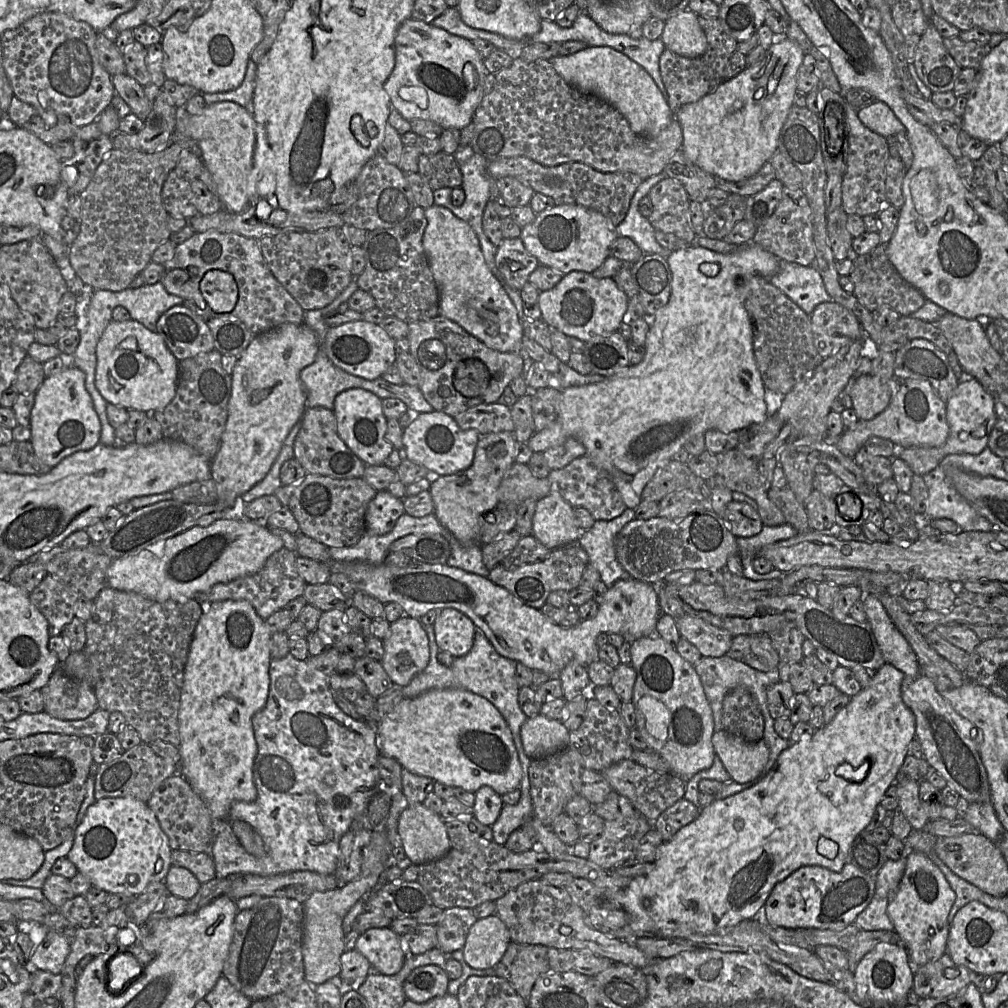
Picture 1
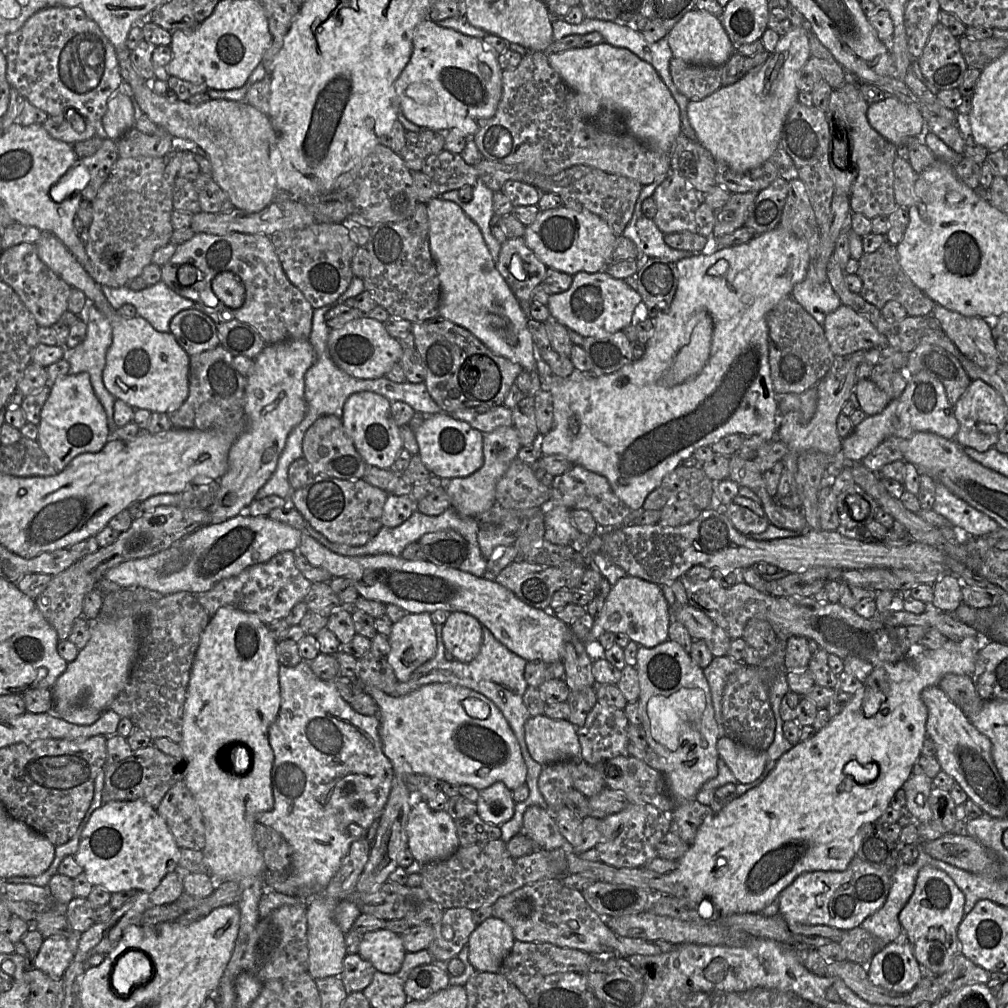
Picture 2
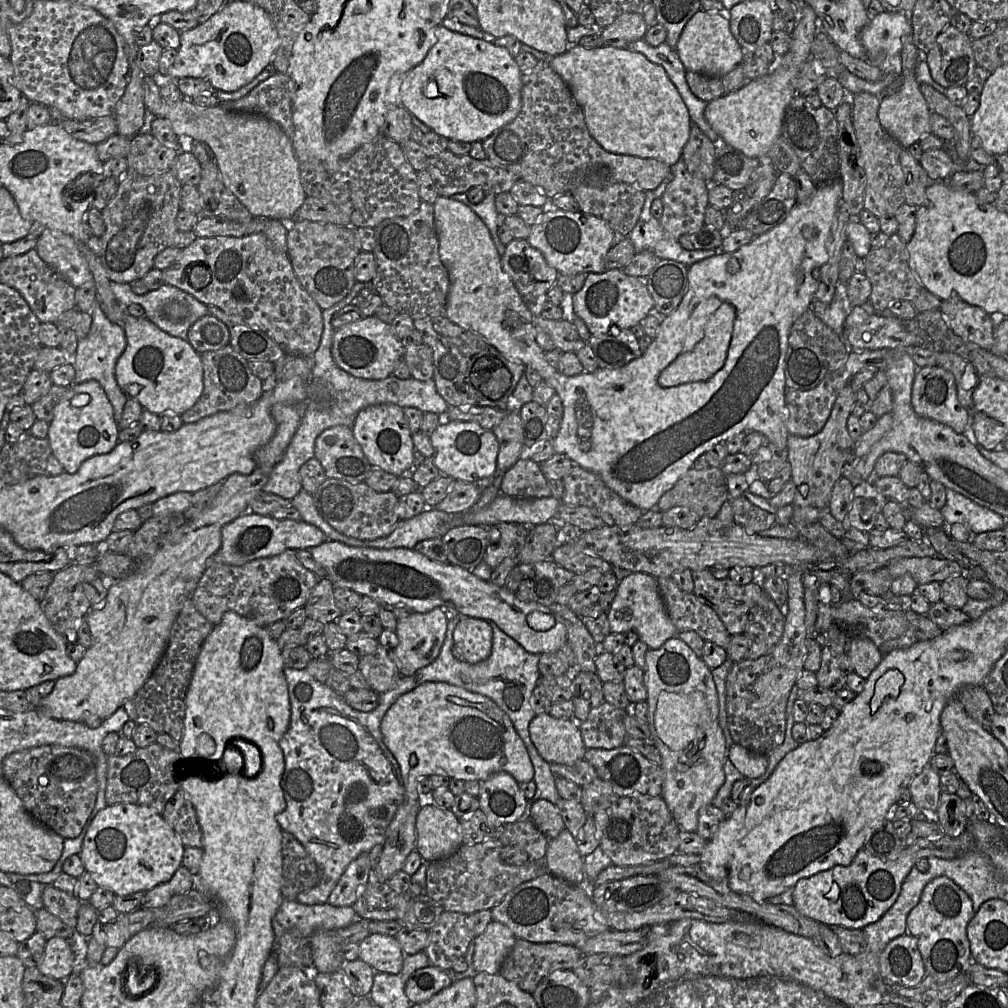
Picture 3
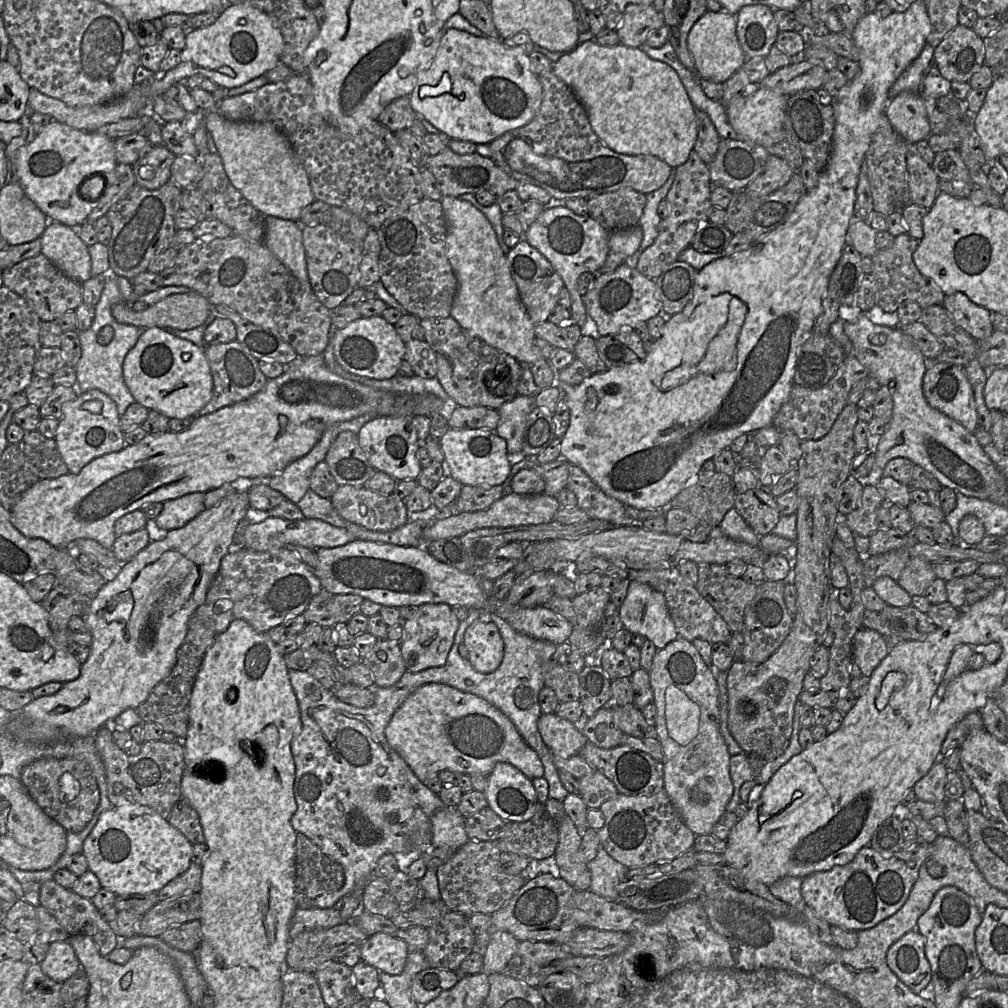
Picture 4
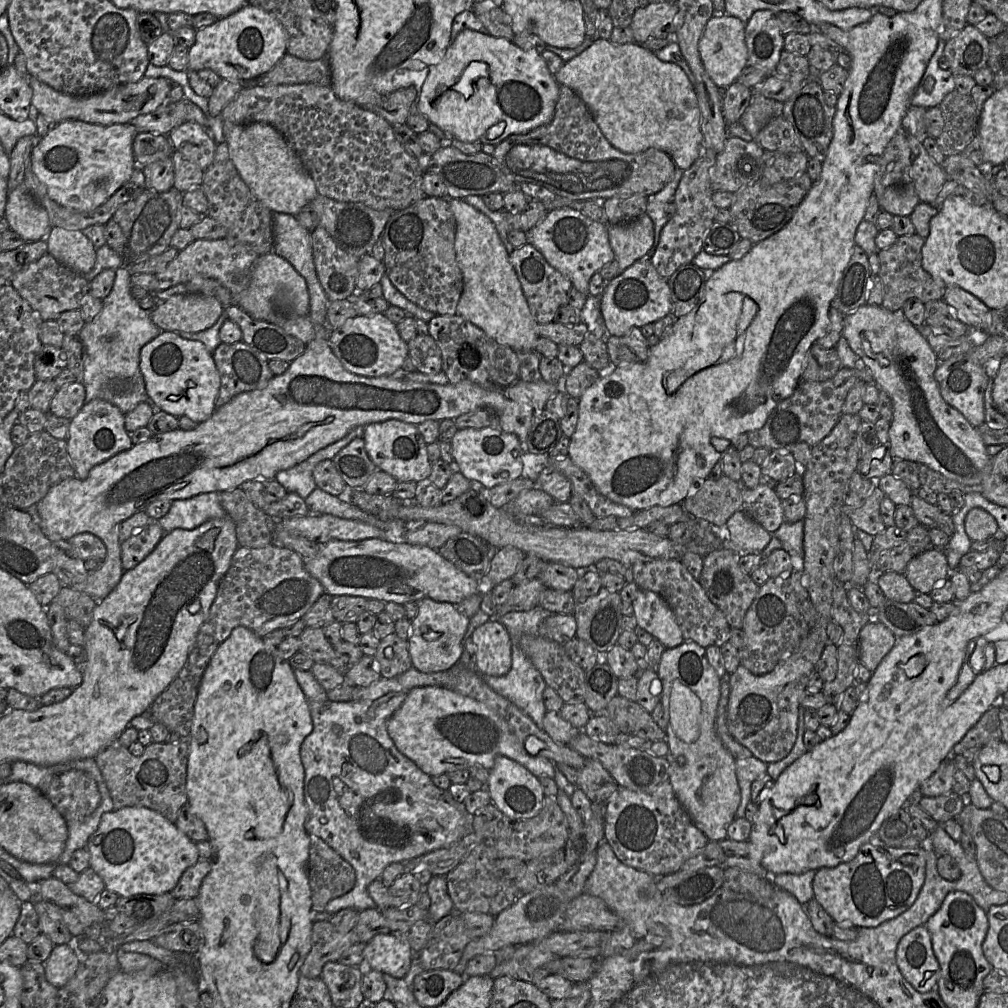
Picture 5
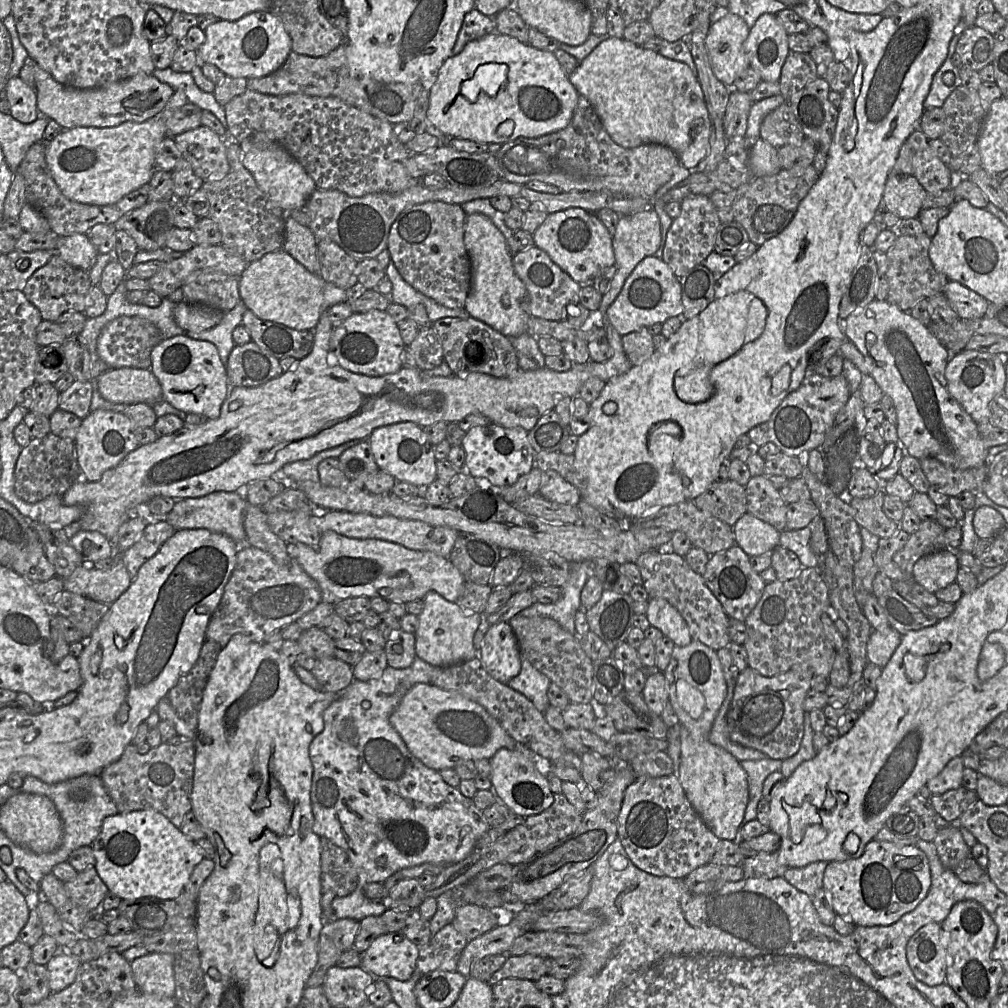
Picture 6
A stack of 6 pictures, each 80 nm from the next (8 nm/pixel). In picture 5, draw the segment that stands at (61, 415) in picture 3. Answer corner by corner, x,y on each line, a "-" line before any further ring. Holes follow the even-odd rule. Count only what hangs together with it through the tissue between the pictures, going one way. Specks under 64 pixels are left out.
102,399
85,402
79,413
70,419
66,439
67,452
75,470
75,478
84,480
90,470
113,456
133,447
130,433
125,429
125,415
111,403

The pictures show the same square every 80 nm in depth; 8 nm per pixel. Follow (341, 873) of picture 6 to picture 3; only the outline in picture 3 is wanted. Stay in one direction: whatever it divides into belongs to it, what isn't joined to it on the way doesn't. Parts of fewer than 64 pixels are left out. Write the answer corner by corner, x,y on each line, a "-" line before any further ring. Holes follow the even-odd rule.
282,830
282,886
284,899
296,901
299,894
321,881
321,868
316,860
289,833

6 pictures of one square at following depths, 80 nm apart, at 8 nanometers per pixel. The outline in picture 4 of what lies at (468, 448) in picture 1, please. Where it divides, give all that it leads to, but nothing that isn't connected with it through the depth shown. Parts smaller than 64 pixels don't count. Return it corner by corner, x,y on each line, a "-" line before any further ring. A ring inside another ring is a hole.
452,429
438,441
444,454
445,475
462,485
493,487
505,483
511,476
512,464
508,458
507,442
496,430

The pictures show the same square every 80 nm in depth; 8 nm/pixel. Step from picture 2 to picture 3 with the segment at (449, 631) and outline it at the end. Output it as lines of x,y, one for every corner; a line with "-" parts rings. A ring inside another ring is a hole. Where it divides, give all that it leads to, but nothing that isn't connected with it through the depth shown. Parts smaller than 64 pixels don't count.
460,615
453,631
453,645
461,650
466,662
475,664
486,660
491,654
492,639
488,621

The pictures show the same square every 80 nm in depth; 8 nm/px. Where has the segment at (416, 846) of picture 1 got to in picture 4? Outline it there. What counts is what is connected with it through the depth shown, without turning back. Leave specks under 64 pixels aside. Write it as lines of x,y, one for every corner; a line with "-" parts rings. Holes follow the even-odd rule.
443,807
431,818
431,844
435,850
457,851
469,838
465,829
465,817
456,807

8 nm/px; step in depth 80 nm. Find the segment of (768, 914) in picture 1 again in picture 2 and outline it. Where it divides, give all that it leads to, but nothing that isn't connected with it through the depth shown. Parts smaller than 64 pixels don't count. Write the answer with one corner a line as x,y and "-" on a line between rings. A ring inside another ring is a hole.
854,857
845,871
812,871
798,876
777,898
779,915
787,921
805,925
824,925
842,931
861,927
862,922
885,903
895,870
875,868

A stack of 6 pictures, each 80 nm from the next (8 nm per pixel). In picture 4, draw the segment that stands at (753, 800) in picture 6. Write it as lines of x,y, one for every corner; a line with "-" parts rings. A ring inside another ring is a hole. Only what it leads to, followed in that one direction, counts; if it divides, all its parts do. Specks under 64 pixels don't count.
745,753
731,756
730,776
734,786
734,793
726,806
727,812
734,812
740,803
741,786
745,782
755,779
765,763
767,762
756,758
750,758

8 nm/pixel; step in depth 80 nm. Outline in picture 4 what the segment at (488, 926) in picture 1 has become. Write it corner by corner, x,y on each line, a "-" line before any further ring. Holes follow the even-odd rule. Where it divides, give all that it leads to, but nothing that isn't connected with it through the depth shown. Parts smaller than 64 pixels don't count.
507,931
492,933
483,950
483,972
501,973
517,951
519,941

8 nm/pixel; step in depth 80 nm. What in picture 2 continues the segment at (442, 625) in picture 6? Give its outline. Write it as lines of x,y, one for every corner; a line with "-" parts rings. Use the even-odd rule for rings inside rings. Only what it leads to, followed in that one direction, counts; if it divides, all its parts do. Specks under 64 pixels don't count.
430,613
406,614
398,622
393,623
388,639
390,651
386,660
398,682
408,681
417,668
435,656
437,636

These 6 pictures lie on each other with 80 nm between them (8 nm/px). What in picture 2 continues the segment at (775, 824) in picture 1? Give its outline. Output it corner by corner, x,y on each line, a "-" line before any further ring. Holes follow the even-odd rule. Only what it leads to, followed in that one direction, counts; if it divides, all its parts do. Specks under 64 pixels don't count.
984,634
966,637
959,641
947,640
939,649
916,649
911,655
894,663
885,663
876,667
858,690
847,706
816,735
804,742
799,742
791,750
784,753
777,761
774,769
766,779
755,788
729,802
720,812
707,819
697,830
695,839
688,851
677,861
674,870
664,875
664,894
684,901
694,902
698,908
703,899
709,900
721,915
740,913
761,913
761,911
775,902
780,893
788,887
798,876
812,871
845,871
852,859
856,856
863,838
873,828
880,816
889,807
893,794
901,789
903,784
911,777
912,768
916,760
922,756
921,751
926,739
927,708
921,699
922,691
931,686
938,686
940,680
947,674
966,675
971,677
975,670
977,656
980,650
990,641
-
856,761
860,765
875,766
877,774
868,782
857,782
844,769
847,763

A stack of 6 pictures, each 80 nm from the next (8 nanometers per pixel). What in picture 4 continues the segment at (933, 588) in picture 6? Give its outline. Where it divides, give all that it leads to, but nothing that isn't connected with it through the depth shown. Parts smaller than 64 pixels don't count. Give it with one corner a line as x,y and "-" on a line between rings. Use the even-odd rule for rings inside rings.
921,557
911,558
896,581
911,596
923,595
936,579
932,564

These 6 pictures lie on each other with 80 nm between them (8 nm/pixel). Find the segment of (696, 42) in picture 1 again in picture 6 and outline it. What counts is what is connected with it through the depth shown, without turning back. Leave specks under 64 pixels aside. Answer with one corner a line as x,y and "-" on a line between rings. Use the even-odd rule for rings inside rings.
726,14
713,21
705,38
710,67
715,77
727,87
748,65
744,43
749,27
738,15

